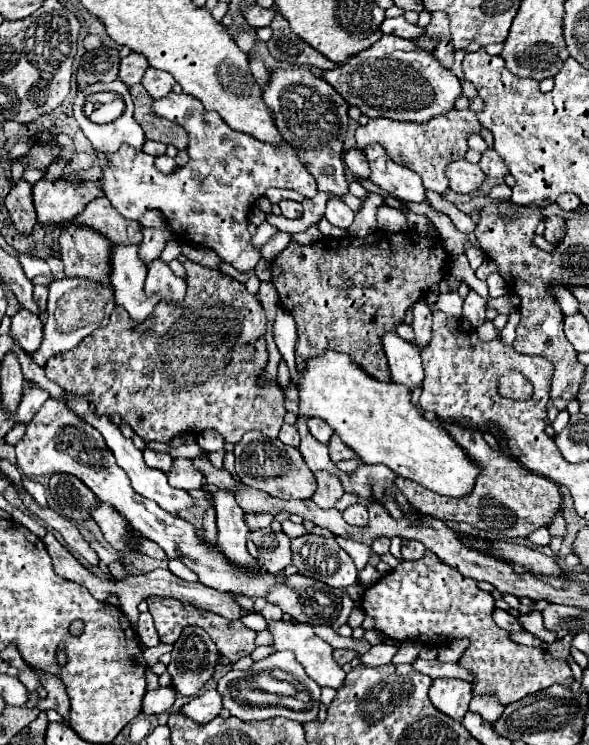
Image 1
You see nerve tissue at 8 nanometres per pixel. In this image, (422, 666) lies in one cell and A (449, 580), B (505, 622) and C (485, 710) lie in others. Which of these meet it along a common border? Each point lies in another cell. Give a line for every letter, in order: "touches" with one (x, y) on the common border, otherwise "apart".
A: touches (466, 669)
B: apart
C: apart

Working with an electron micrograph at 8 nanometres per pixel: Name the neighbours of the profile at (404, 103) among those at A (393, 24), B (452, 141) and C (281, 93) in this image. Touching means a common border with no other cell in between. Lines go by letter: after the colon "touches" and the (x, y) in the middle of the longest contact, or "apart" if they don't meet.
A: touches (399, 36)
B: touches (412, 121)
C: touches (336, 90)

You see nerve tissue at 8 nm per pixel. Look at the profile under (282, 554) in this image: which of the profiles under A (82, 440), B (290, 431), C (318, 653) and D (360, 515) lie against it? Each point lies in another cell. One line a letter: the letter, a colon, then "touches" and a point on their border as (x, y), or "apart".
A: touches (271, 573)
B: apart
C: apart
D: apart

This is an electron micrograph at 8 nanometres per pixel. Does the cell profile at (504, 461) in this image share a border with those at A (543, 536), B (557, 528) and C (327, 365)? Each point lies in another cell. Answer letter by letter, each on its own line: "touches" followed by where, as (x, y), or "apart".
A: touches (536, 529)
B: touches (553, 516)
C: touches (465, 455)

